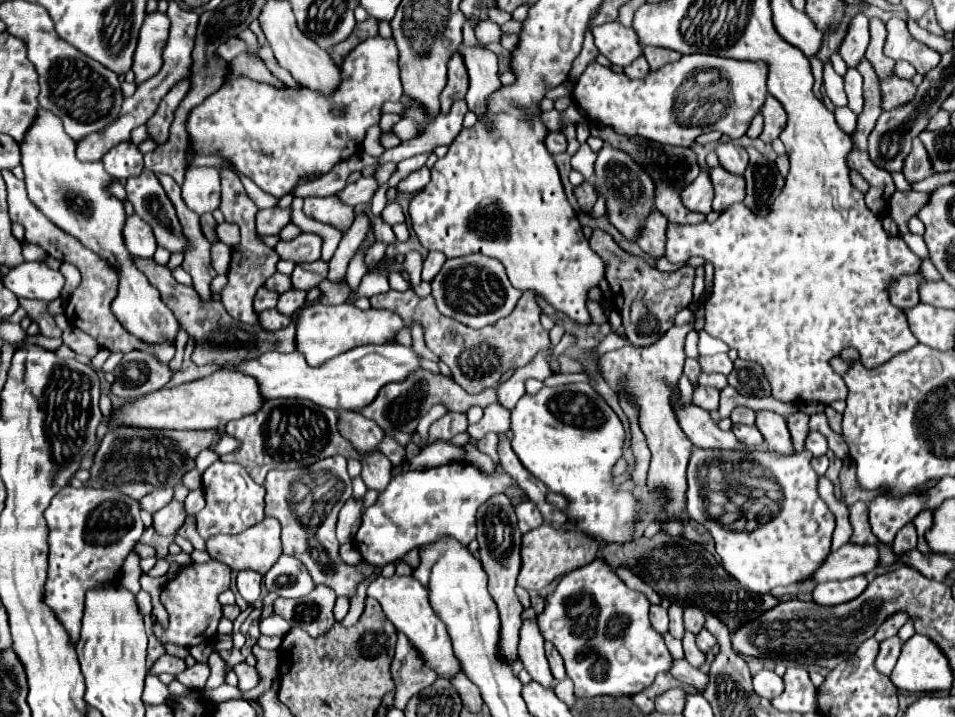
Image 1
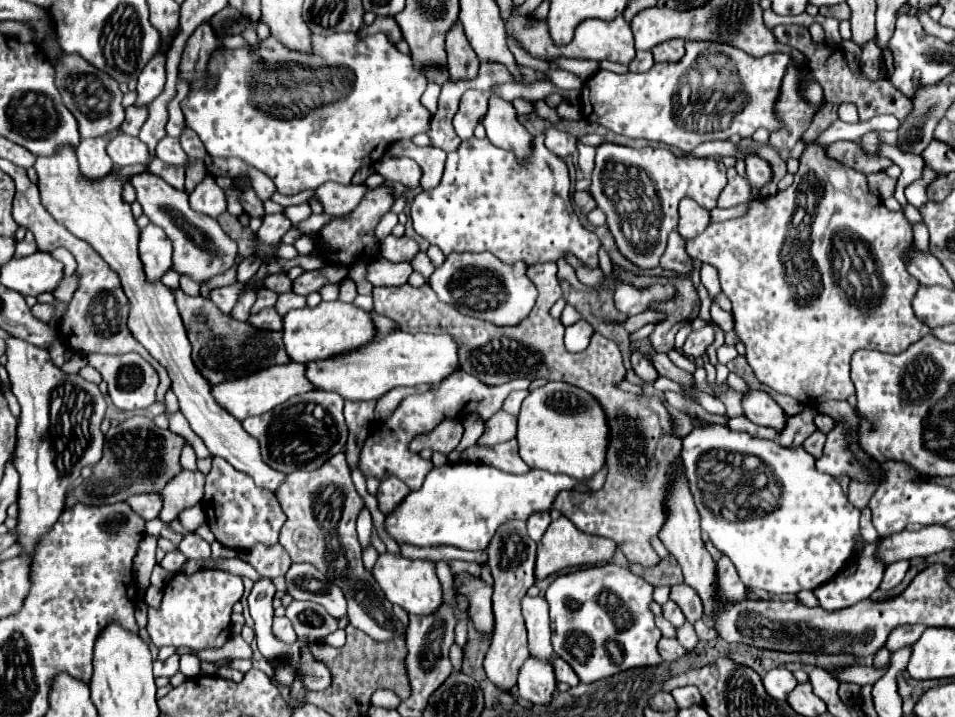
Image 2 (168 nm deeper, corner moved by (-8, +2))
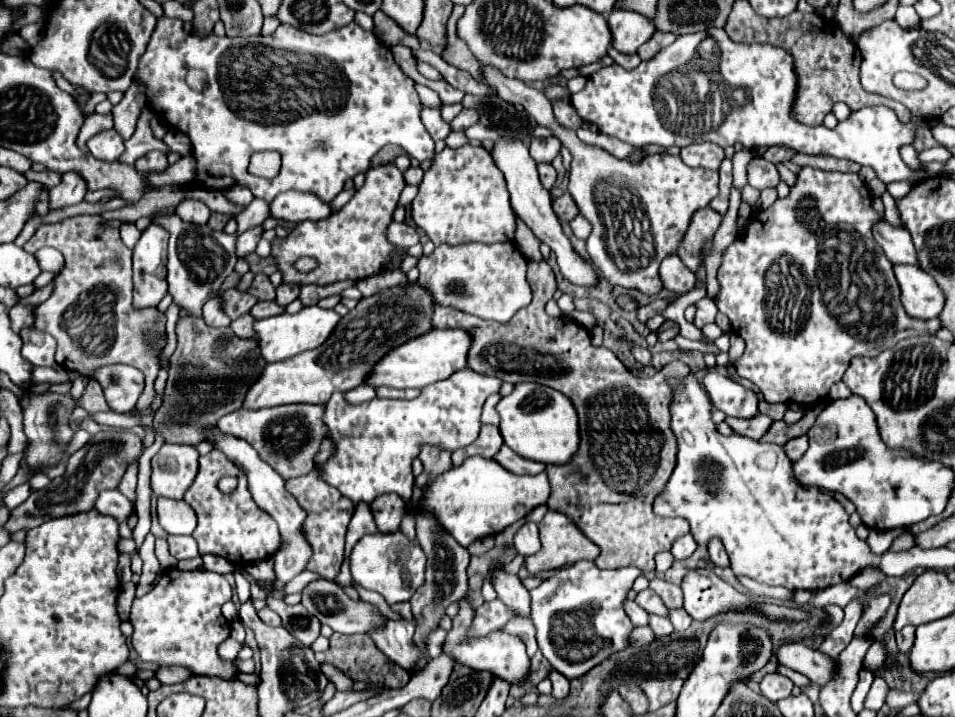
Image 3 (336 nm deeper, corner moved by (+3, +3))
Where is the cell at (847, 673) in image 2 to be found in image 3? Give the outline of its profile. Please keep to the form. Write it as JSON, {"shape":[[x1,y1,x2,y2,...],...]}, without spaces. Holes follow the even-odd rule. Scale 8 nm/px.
{"shape":[[798,642,780,646,776,650,776,658,778,658,778,664,804,674,810,682,816,682,820,686,826,684,826,680,830,680,830,668,834,668,832,658]]}

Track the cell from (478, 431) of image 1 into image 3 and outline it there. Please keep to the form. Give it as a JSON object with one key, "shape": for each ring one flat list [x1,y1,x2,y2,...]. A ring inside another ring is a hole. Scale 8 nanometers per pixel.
{"shape":[[484,424,480,430,480,436,474,440,474,444,470,444,466,448,458,448,458,452,452,454,452,462,454,462,454,466,460,466,468,456,474,456,474,454,480,454,484,458,492,458,500,450,502,444,504,442,502,442,500,430,496,426]]}

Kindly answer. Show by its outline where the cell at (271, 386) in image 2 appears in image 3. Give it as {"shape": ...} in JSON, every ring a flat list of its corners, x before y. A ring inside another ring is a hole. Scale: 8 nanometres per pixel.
{"shape":[[418,282,386,288,384,292,362,298,354,310,340,318,326,344,306,350,290,360,268,364,254,388,246,394,244,408,266,408,280,404,326,404,332,392,348,392,366,382,372,368,400,344,430,332,434,296]]}

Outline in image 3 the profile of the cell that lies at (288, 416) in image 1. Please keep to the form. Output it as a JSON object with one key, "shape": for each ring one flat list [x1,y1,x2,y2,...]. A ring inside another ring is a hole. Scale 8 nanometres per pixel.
{"shape":[[288,404,260,410,240,408,218,420,216,428,220,432,238,436,248,444,252,444,262,460,266,460,284,480,290,480,314,470,314,454,318,452,320,442,326,436,326,426,322,424,322,412,324,406,312,406,312,404]]}

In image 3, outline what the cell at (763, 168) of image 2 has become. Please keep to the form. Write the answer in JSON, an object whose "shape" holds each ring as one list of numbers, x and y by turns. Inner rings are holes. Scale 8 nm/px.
{"shape":[[756,156,748,164,748,184,758,190,776,188,780,184,780,174,772,162,764,160,762,156]]}

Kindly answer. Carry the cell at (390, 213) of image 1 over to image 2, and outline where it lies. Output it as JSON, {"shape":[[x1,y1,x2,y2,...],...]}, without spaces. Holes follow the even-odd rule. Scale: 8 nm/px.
{"shape":[[387,213,381,221,379,221,379,225,375,227,375,237,379,239,379,241,383,241,389,233,391,233,391,229,397,225,397,215,395,213]]}

